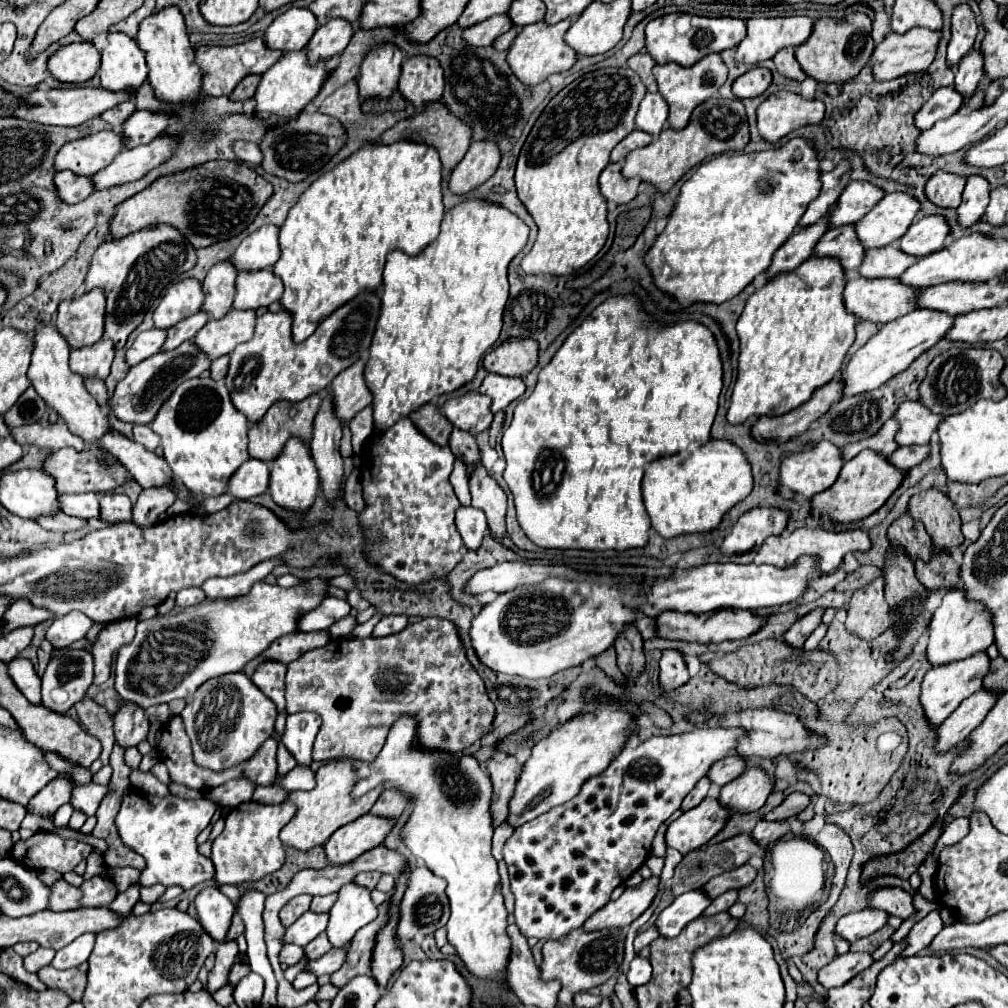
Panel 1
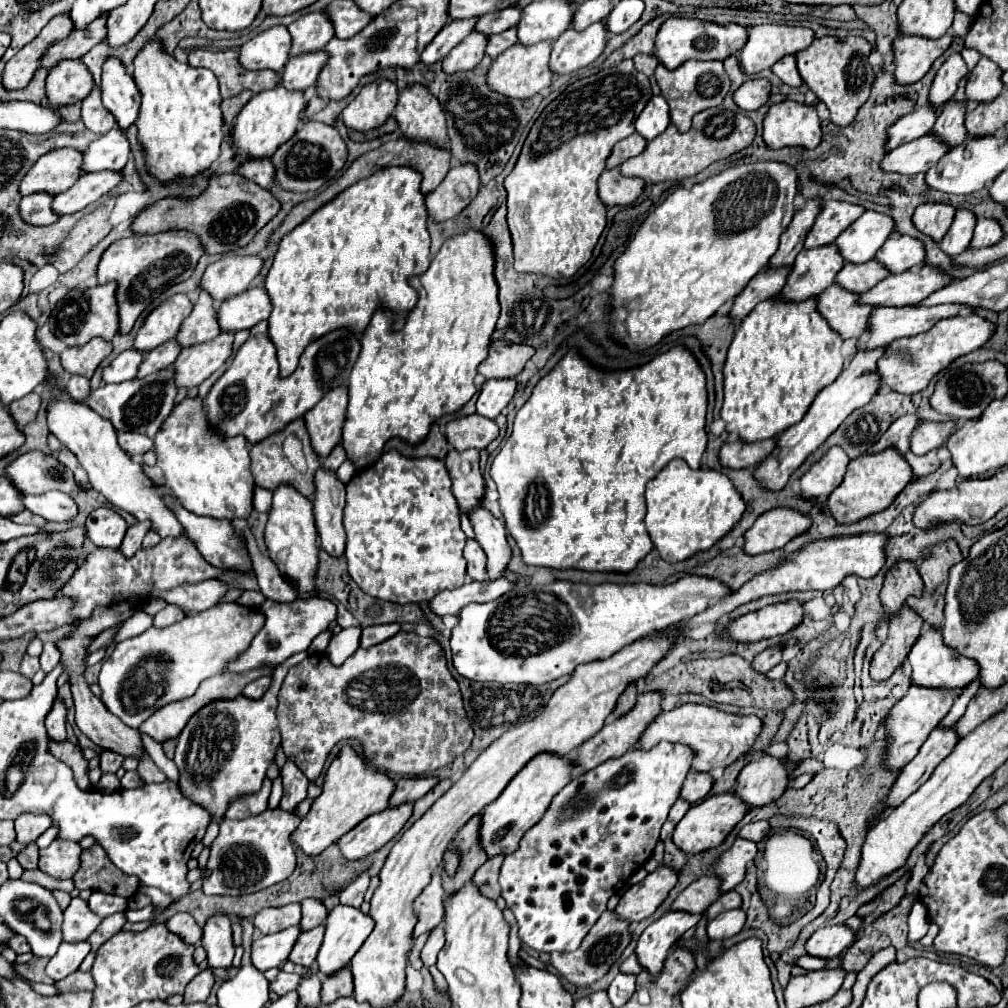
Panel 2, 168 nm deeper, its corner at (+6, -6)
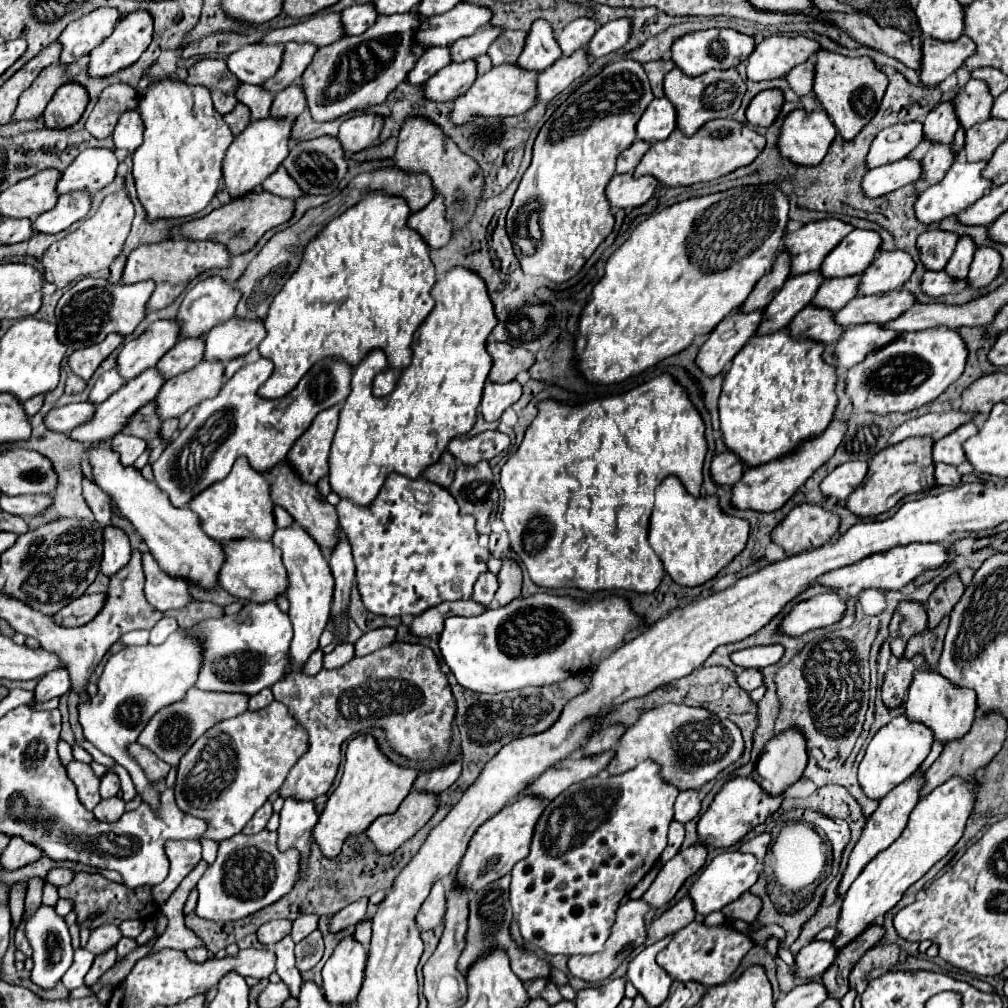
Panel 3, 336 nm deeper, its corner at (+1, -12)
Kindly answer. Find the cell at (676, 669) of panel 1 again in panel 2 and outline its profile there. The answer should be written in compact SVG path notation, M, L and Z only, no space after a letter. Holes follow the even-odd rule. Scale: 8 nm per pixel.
M657 690L657 692L645 692L645 694L637 694L637 702L635 706L623 714L619 720L615 720L613 724L605 724L593 738L589 738L589 742L585 742L581 748L579 748L579 754L577 754L577 760L575 764L579 766L577 772L587 772L587 770L593 770L595 766L599 766L601 762L609 760L609 758L619 758L623 756L627 750L631 750L637 740L641 738L641 734L645 732L645 728L655 720L657 714L661 714L661 702L663 702L663 694Z

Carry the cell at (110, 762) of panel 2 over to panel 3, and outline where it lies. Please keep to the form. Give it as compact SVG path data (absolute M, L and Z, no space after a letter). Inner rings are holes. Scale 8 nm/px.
M106 772L102 776L102 784L100 784L100 796L102 798L112 798L120 792L120 780L114 772Z

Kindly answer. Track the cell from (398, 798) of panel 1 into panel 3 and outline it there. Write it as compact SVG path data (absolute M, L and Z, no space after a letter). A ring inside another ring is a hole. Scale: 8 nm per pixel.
M462 756L448 766L422 772L414 782L414 790L426 790L432 794L440 794L458 780L460 772L462 772Z

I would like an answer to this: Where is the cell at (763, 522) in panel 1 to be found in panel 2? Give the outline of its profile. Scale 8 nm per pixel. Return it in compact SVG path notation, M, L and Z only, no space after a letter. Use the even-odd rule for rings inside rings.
M773 508L761 514L755 524L743 534L745 554L763 554L783 548L793 536L805 532L811 520L791 508Z

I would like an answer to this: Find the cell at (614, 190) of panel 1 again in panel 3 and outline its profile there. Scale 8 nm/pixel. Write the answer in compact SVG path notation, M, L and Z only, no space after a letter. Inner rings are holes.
M616 174L606 188L606 196L612 204L612 210L632 208L646 204L652 198L656 186L658 180L654 176L634 178L632 174Z

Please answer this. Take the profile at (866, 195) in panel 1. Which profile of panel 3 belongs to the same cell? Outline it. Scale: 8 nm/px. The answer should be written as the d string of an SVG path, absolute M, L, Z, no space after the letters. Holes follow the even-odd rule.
M828 218L802 226L784 240L784 250L790 254L790 276L818 270L824 256L828 256L844 236L854 228L842 220Z

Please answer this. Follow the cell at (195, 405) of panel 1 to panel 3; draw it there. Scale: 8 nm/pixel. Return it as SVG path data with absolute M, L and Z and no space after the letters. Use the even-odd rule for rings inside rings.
M244 458L236 460L234 470L224 480L212 484L210 488L206 488L206 492L198 494L190 502L190 510L200 516L202 530L218 544L226 544L226 542L242 540L242 538L272 540L272 534L276 532L270 484L266 482L262 474L250 468Z

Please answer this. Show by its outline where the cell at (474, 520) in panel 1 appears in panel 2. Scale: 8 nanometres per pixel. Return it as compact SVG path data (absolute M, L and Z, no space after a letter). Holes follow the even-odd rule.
M467 538L463 554L467 560L467 574L473 580L485 580L487 578L487 574L485 574L485 552L481 550L481 546L475 538Z

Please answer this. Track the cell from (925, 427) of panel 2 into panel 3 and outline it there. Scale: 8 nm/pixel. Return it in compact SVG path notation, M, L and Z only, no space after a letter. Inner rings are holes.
M974 422L962 424L962 428L958 428L950 436L946 436L934 444L934 460L944 462L944 464L952 464L952 466L960 466L962 462L966 462L966 454L964 454L962 444L970 436L974 436L976 432L978 432L978 428Z

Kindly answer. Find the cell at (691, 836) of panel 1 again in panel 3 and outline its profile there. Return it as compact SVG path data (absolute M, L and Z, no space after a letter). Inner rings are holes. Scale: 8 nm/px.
M738 776L738 778L728 780L726 784L722 784L722 788L718 790L714 802L710 804L710 808L698 820L698 836L700 836L700 842L706 844L706 846L712 846L712 848L728 848L728 846L734 846L752 828L756 828L758 824L762 824L772 814L772 810L776 812L780 808L780 804L782 804L782 798L784 798L782 794L772 798L750 776Z

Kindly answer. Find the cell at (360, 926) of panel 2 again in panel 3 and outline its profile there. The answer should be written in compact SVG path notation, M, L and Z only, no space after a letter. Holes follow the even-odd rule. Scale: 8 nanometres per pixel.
M354 938L342 940L322 968L324 998L332 1006L354 1004L364 980L366 950Z

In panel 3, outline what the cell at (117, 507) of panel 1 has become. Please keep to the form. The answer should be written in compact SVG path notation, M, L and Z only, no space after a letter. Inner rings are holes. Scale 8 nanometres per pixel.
M108 526L104 528L104 556L102 556L102 574L104 576L114 576L120 572L132 556L132 548L128 542L128 536L116 528Z

